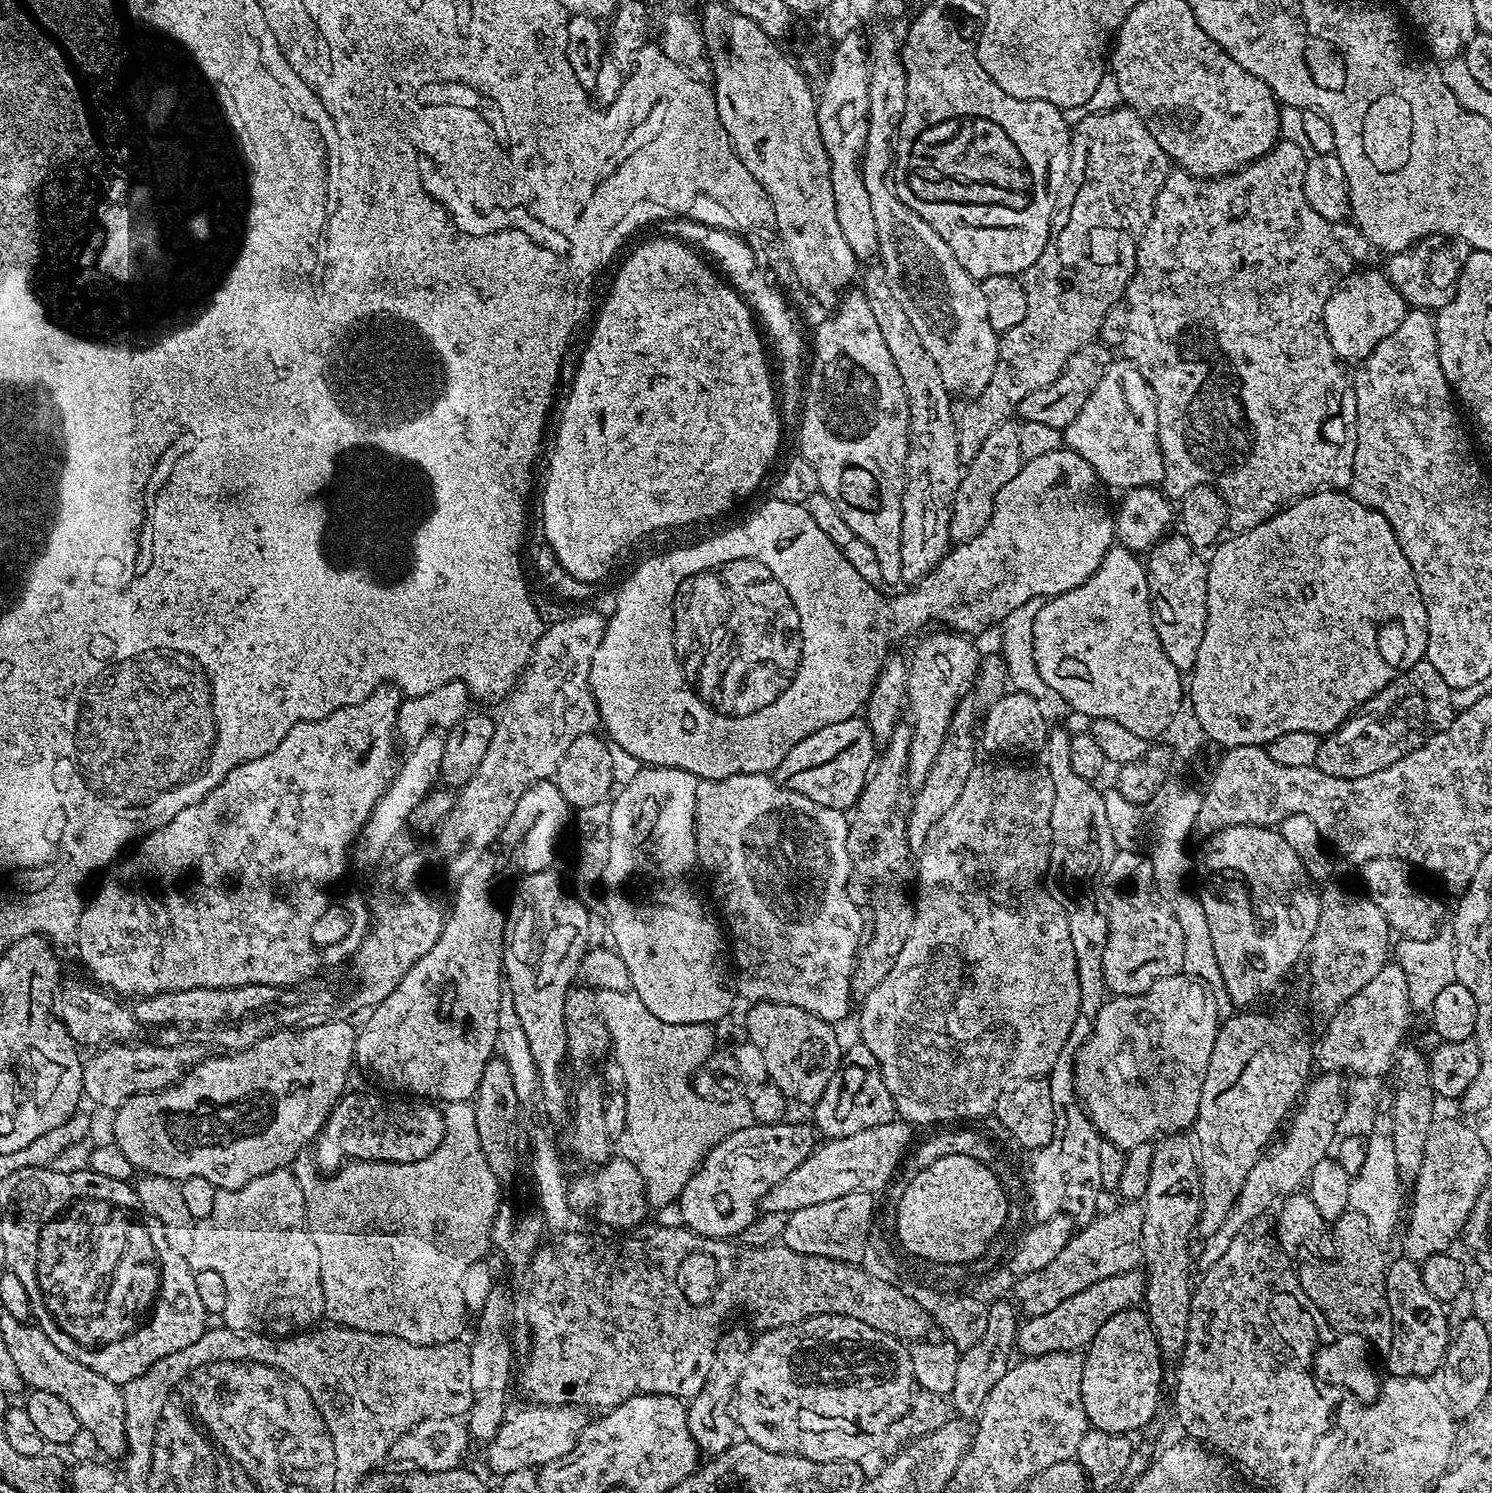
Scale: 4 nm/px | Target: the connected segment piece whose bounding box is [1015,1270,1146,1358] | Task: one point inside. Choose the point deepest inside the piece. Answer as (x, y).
(1070, 1327)

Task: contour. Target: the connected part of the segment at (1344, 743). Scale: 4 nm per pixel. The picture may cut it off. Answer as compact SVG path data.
M1425 658L1393 678L1378 694L1352 713L1340 727L1327 733L1318 746L1314 765L1334 778L1362 778L1390 766L1390 762L1425 744L1435 732L1446 730L1454 715L1450 686Z

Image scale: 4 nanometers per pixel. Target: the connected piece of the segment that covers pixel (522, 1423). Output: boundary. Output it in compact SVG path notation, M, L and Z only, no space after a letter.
M529 1403L524 1407L528 1408L520 1408L517 1412L509 1411L496 1437L486 1444L488 1464L500 1476L523 1468L539 1470L546 1462L554 1462L554 1458L570 1454L582 1430L590 1423L590 1416L587 1416L589 1413L575 1404L554 1406Z

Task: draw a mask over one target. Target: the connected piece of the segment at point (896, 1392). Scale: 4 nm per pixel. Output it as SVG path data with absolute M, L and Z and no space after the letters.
M811 1316L797 1324L761 1331L759 1335L753 1339L750 1354L746 1354L746 1366L743 1367L742 1376L736 1386L734 1415L743 1439L762 1446L762 1450L810 1458L814 1462L838 1462L839 1460L860 1462L863 1461L863 1456L870 1455L872 1451L875 1453L879 1449L883 1436L898 1424L911 1406L914 1393L912 1354L909 1345L897 1336L882 1334L882 1330L874 1330L874 1326L866 1326L866 1322L858 1322L858 1318L845 1316Z

